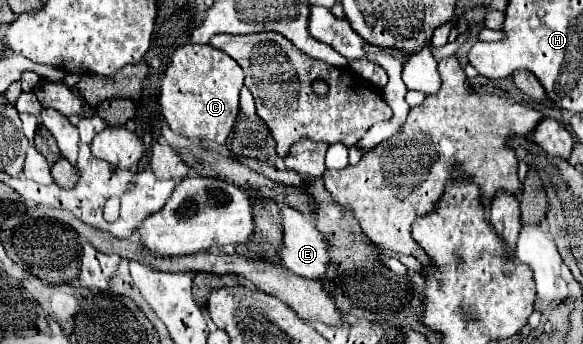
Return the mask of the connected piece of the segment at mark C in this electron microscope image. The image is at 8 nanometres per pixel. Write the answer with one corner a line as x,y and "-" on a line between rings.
182,45
174,51
160,89
162,113
174,133
192,141
226,143
238,117
240,89
244,87
242,69
212,45

